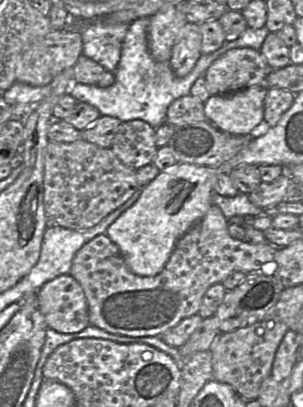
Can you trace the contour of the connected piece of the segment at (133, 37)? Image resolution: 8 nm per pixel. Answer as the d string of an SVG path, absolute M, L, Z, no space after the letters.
M143 17L129 24L124 37L119 64L114 71L115 82L107 88L74 82L69 93L78 101L88 103L98 109L101 116L111 116L122 122L143 120L153 128L165 124L166 113L170 104L176 99L190 95L194 82L205 76L210 65L225 52L234 48L252 48L260 50L269 33L266 27L247 29L235 41L225 42L211 54L202 54L192 71L185 77L176 77L169 62L156 62L150 55L147 44L147 29L150 17Z

